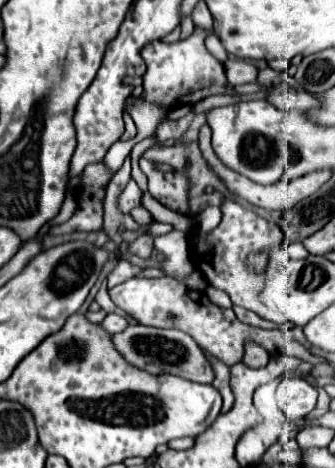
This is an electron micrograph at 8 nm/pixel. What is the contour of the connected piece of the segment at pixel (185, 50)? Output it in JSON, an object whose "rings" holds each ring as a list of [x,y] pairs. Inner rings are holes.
{"rings":[[[197,28],[195,34],[191,34],[187,40],[179,40],[175,44],[165,44],[165,42],[153,42],[151,46],[147,44],[143,48],[143,60],[147,64],[147,72],[143,76],[143,88],[145,100],[151,100],[161,106],[179,106],[179,104],[197,104],[199,100],[211,96],[211,94],[233,94],[231,86],[225,80],[223,64],[213,58],[203,42],[205,38],[213,34],[213,30],[207,28]]]}

